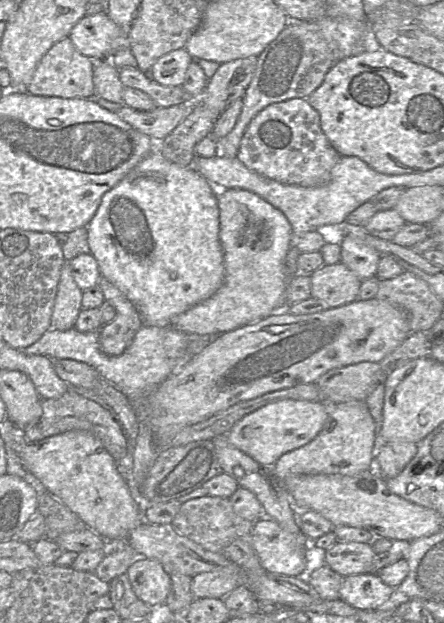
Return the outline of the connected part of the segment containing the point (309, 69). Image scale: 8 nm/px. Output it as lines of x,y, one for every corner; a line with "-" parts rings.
290,21
278,37
258,56
254,77
242,100
242,112
232,131
219,141
220,154
236,158
242,137
251,120
265,107
289,99
307,99
324,81
334,65
332,52
314,24

